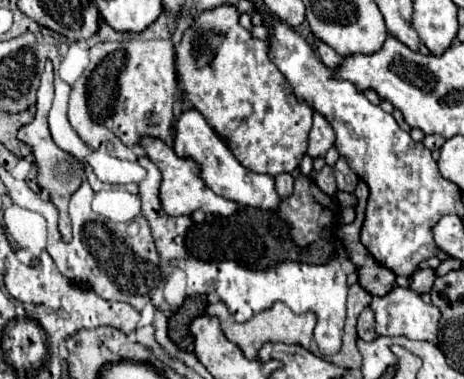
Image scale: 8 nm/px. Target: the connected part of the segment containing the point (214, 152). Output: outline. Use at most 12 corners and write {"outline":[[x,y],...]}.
{"outline":[[199,111],[175,125],[175,153],[213,193],[277,211],[271,175],[245,169]]}

